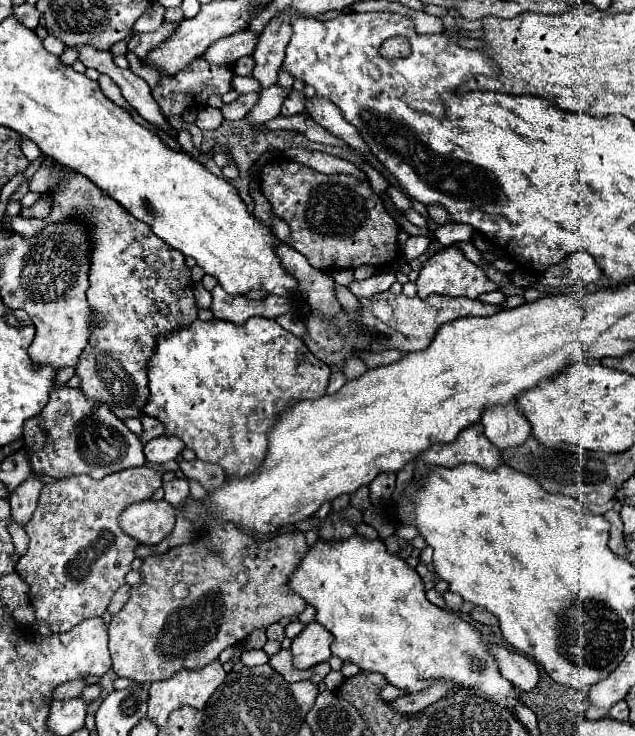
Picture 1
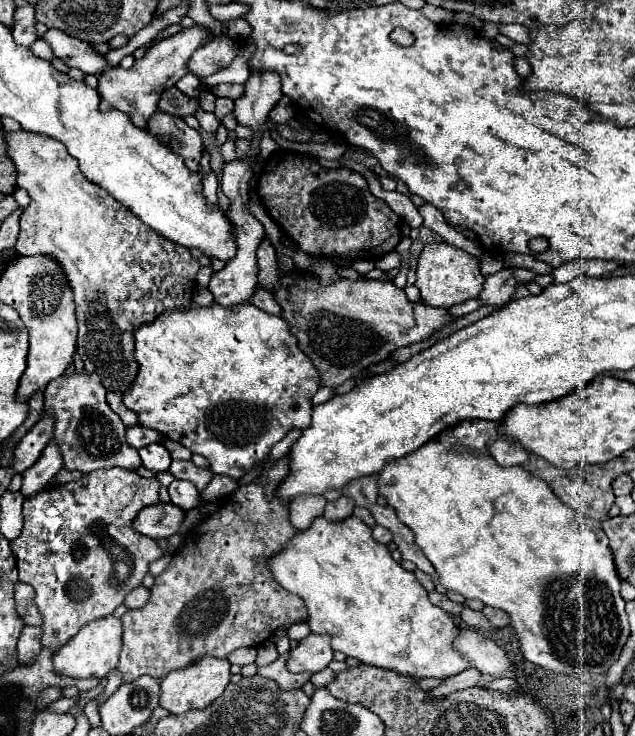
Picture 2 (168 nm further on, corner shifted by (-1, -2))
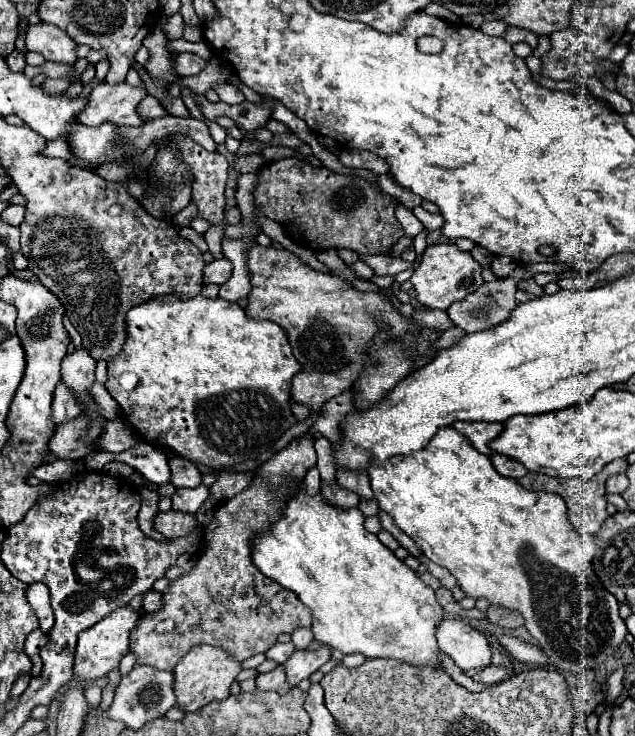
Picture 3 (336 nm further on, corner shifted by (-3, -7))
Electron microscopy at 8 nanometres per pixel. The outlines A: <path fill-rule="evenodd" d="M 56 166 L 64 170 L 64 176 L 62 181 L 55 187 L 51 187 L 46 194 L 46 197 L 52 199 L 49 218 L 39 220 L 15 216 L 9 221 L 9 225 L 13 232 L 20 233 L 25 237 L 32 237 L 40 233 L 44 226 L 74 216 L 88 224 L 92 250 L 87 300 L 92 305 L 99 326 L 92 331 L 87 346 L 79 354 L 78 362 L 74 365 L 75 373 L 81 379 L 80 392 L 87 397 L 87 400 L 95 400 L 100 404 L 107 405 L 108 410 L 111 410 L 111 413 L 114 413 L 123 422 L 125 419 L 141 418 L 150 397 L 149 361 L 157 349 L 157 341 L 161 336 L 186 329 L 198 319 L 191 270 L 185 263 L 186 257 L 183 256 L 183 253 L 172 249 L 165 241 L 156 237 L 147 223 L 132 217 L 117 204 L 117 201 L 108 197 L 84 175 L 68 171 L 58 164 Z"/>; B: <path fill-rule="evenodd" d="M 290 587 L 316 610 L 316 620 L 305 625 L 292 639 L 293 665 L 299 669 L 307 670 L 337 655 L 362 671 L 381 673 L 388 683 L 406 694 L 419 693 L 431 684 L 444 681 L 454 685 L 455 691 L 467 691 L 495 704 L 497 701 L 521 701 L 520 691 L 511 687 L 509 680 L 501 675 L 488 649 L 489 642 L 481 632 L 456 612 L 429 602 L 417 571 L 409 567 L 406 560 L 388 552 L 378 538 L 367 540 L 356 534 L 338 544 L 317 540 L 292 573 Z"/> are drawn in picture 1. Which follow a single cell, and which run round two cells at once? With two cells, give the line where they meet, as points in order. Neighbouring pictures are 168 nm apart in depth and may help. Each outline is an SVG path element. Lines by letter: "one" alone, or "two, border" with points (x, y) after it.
A: one
B: two, border (315, 620), (331, 634), (333, 640), (329, 645), (329, 650), (332, 654)

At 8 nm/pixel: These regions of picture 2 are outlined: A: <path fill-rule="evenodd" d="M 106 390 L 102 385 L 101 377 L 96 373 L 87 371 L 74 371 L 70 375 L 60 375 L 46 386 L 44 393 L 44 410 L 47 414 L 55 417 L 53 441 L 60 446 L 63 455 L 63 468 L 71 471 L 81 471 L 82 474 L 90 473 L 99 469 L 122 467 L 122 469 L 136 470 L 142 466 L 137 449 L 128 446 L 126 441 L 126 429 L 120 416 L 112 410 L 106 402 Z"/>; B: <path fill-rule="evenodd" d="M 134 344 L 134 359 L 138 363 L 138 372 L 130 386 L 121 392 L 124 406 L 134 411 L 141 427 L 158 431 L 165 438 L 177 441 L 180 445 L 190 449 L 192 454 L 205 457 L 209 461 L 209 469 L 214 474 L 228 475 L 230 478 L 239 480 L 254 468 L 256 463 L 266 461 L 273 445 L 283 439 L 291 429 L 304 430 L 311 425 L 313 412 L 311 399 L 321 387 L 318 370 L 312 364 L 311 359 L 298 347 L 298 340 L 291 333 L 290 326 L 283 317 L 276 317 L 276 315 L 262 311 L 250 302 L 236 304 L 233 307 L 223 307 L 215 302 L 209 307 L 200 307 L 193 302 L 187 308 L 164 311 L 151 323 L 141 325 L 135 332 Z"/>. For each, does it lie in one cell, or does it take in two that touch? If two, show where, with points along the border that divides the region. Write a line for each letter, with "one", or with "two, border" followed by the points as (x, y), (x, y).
A: one
B: one

